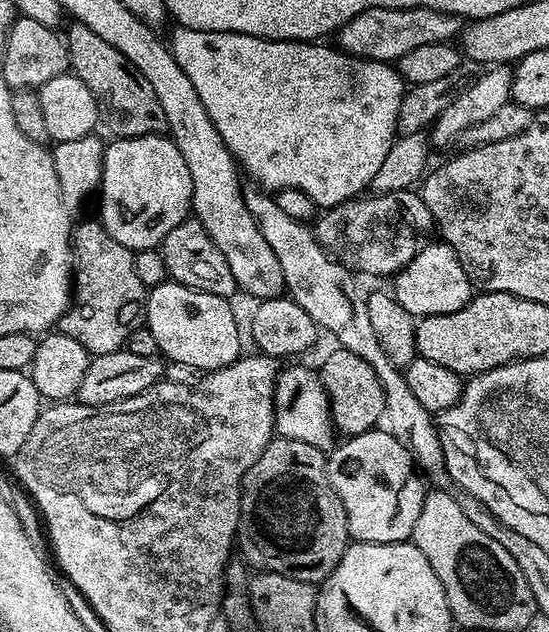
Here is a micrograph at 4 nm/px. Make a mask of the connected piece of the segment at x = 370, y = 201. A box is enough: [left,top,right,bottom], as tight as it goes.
[312,189,431,277]

